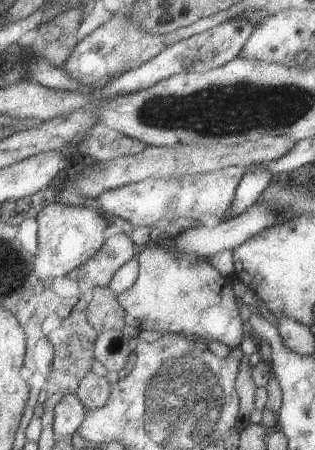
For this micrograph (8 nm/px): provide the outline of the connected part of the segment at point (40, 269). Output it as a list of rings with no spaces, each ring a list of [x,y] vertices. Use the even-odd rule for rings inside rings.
[[[56,202],[36,214],[38,250],[32,266],[46,286],[56,276],[67,274],[99,250],[104,243],[103,230],[108,227],[104,215],[92,202],[88,206],[67,206]]]

